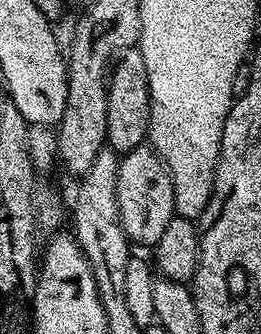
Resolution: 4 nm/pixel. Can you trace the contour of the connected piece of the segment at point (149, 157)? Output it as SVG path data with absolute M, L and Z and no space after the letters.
M148 145L124 152L120 156L120 160L117 200L119 201L119 217L125 230L125 236L128 237L130 244L142 243L143 246L152 248L159 241L159 237L163 237L163 229L167 229L167 225L175 217L175 189L173 188L171 173L165 162L157 156L157 152Z

